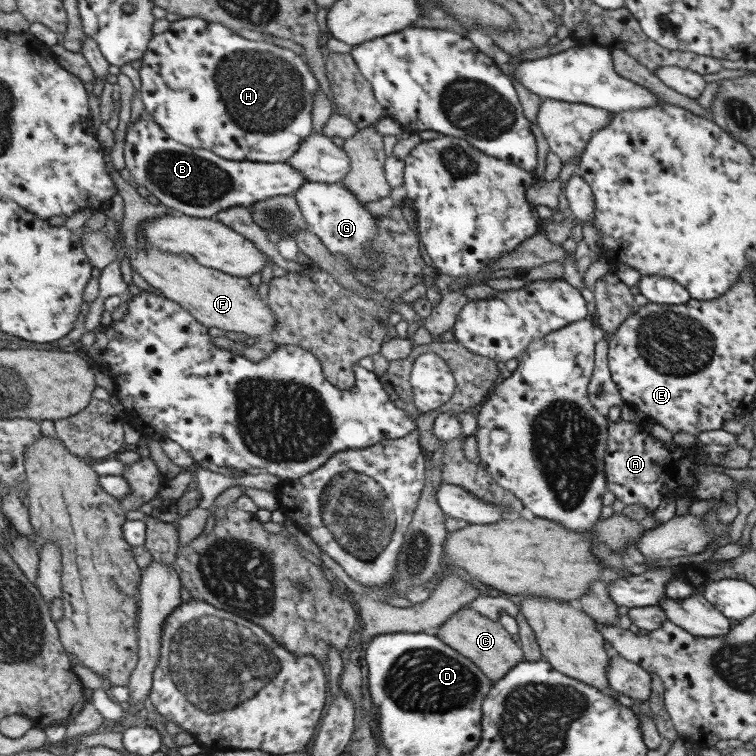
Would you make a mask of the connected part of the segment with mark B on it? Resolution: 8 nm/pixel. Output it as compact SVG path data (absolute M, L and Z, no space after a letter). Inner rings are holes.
M146 112L140 120L127 124L123 149L126 168L136 185L144 186L162 205L178 214L196 218L212 219L233 206L250 208L259 200L293 195L307 181L298 169L288 163L224 160L214 155L214 151L187 147L171 139Z

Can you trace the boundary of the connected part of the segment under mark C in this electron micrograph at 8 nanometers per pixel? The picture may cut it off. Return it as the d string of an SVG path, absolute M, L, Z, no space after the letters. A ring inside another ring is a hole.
M467 605L440 626L436 636L462 656L469 658L492 682L500 680L524 658L521 646L514 642L512 635L502 627L499 620L490 620L473 608L467 608Z

